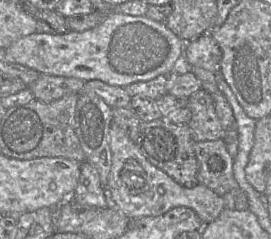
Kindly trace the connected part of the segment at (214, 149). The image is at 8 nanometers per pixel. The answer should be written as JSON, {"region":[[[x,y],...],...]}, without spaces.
{"region":[[[223,139],[196,142],[194,151],[198,162],[199,184],[222,197],[225,209],[248,210],[247,195],[233,174],[234,158],[229,154]]]}

